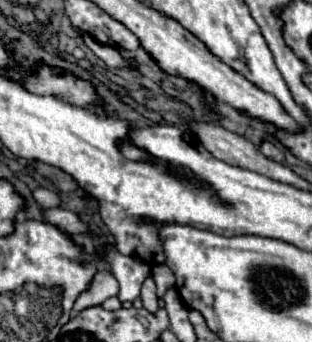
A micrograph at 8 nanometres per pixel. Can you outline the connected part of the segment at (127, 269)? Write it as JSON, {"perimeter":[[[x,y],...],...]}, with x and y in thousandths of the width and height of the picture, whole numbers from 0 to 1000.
{"perimeter":[[[378,734],[359,740],[359,804],[385,827],[385,863],[378,871],[388,883],[426,883],[449,865],[449,839],[481,804],[481,781],[442,751],[410,751]]]}

